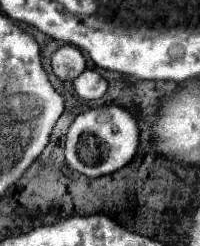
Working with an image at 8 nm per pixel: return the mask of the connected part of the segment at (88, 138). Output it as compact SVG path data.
M104 105L96 109L88 109L80 113L68 133L66 133L66 163L76 169L78 173L90 175L108 175L124 167L134 159L140 147L140 129L134 115L118 105Z

